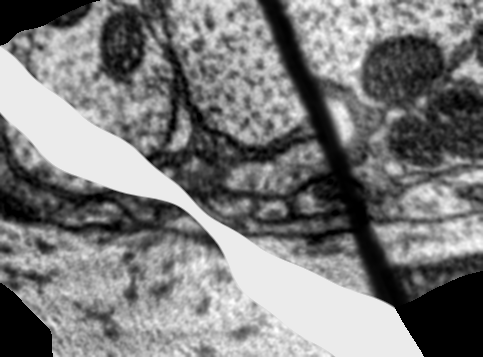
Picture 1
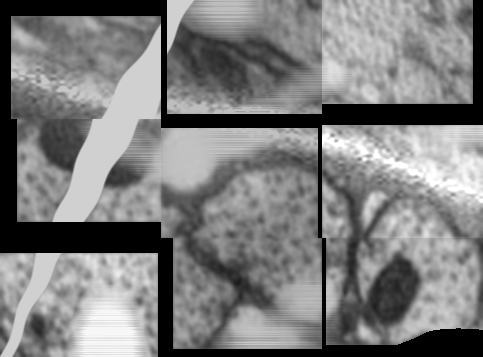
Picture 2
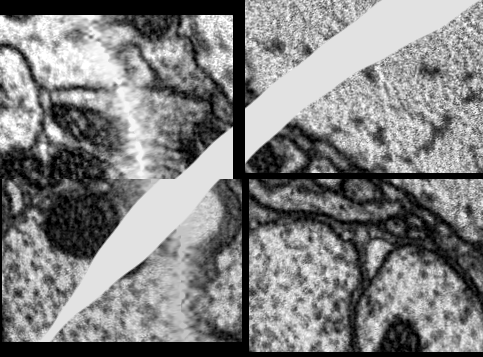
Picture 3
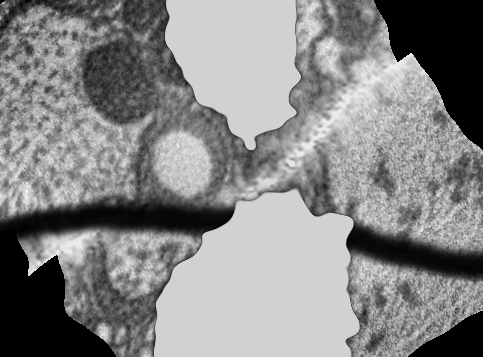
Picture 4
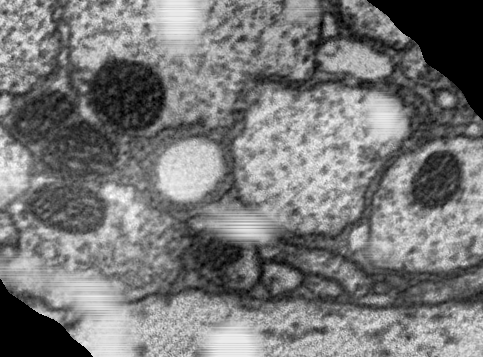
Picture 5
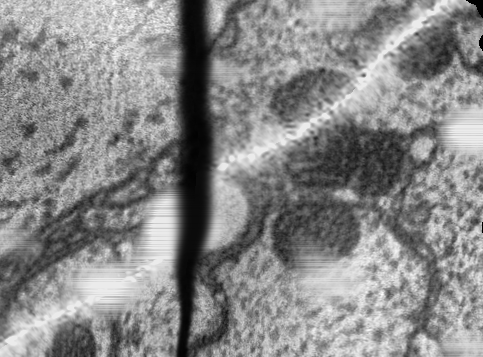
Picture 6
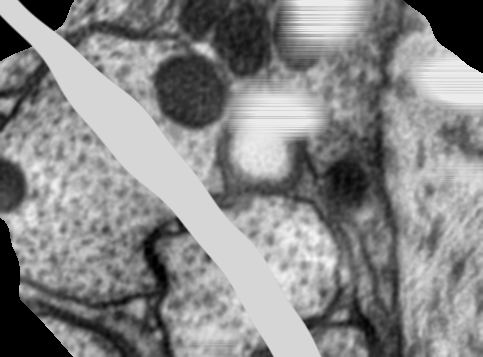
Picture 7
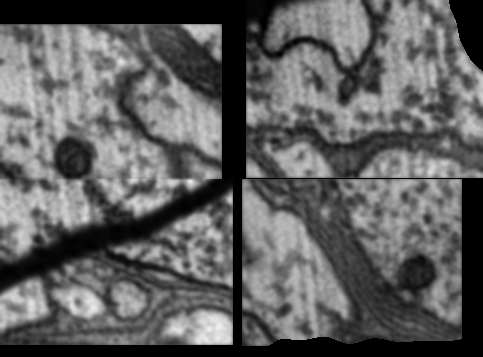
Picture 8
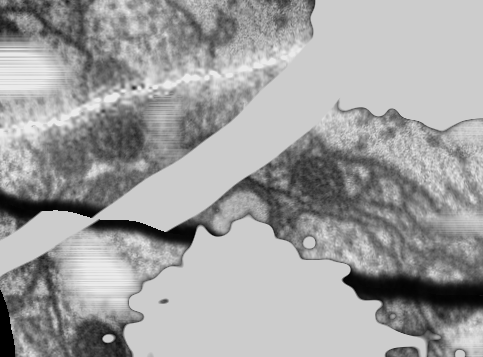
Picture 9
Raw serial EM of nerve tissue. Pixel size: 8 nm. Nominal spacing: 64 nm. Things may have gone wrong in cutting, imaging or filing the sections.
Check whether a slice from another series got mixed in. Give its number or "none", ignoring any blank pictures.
8

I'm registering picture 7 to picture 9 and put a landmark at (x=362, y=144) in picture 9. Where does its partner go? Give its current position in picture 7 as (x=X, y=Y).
(x=401, y=210)

